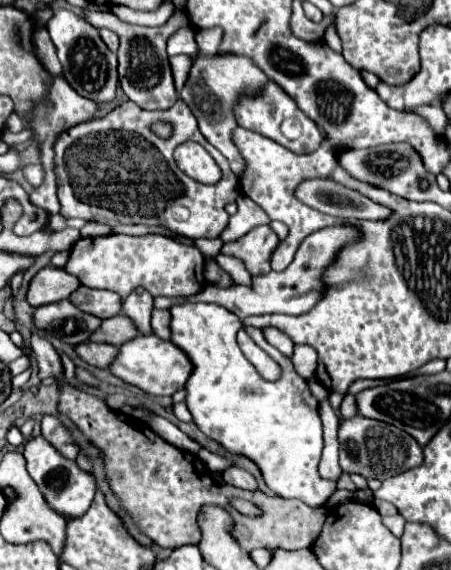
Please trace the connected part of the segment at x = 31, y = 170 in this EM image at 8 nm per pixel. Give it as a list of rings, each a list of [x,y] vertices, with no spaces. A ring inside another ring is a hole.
[[[28,164],[28,166],[24,166],[22,168],[22,172],[24,172],[24,178],[36,188],[36,186],[40,186],[40,182],[42,182],[42,176],[44,176],[44,172],[40,170],[42,166],[38,166],[38,164]]]

